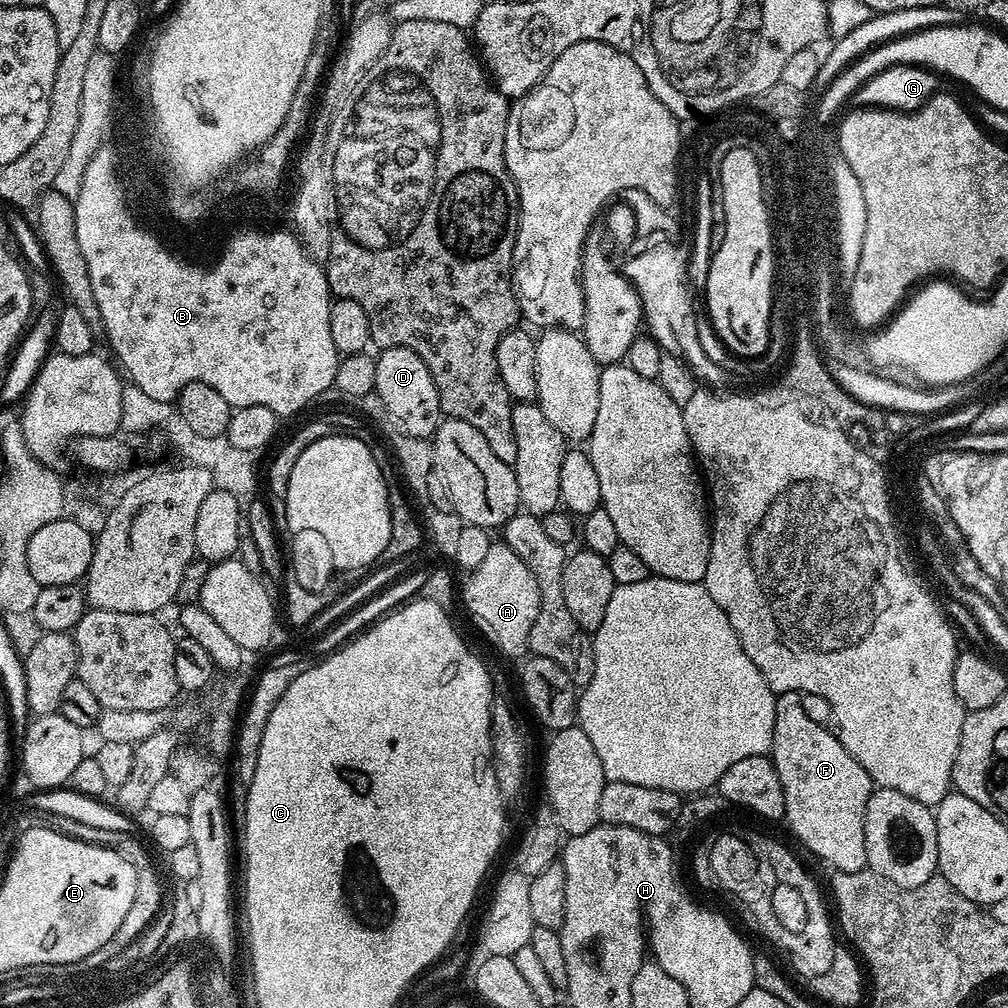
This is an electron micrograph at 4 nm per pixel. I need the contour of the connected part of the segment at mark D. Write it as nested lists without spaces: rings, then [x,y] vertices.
[[[385,348],[375,357],[376,362],[376,373],[374,374],[374,382],[376,383],[374,389],[375,399],[380,399],[380,404],[385,408],[386,411],[389,412],[390,415],[393,416],[394,419],[397,420],[398,423],[401,424],[403,435],[405,436],[413,436],[414,438],[422,438],[423,440],[427,440],[436,434],[436,427],[440,425],[440,421],[442,419],[442,413],[440,411],[440,403],[438,402],[438,390],[434,386],[434,378],[430,378],[430,370],[426,370],[426,362],[422,362],[422,358],[418,358],[418,354],[414,354],[414,350],[410,350],[409,348]]]

